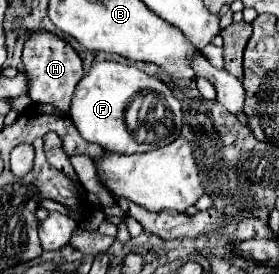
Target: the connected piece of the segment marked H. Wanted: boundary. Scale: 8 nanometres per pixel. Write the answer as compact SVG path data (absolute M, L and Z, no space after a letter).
M40 31L40 33L32 33L26 37L22 63L24 63L24 73L28 79L28 97L34 103L50 103L58 107L60 111L68 113L72 91L84 75L82 59L78 57L78 53L64 39L52 33Z

